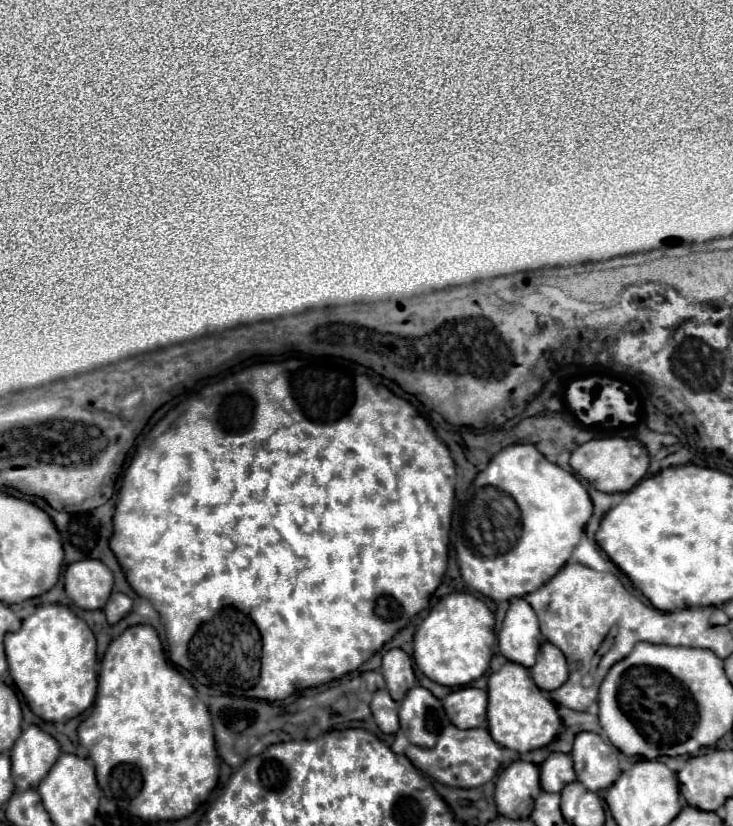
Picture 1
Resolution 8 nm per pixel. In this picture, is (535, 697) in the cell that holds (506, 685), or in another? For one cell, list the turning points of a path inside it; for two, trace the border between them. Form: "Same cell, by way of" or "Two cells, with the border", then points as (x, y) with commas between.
Same cell, by way of (523, 700)

